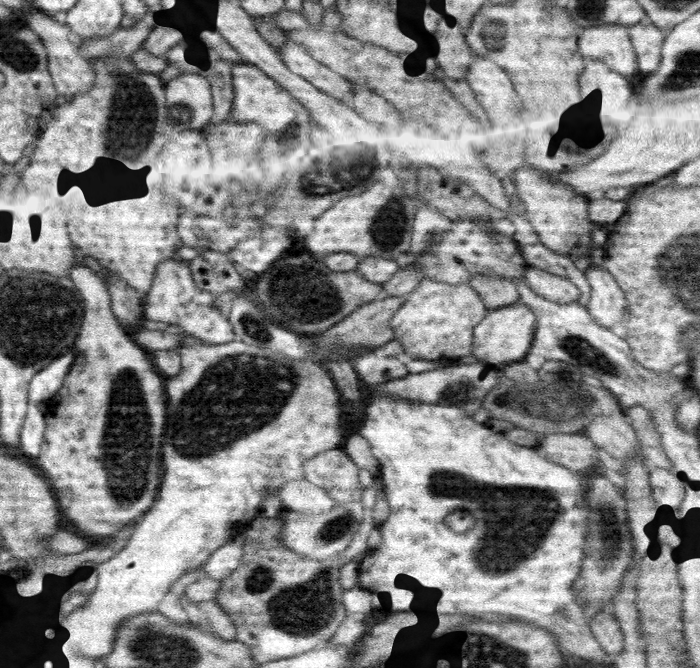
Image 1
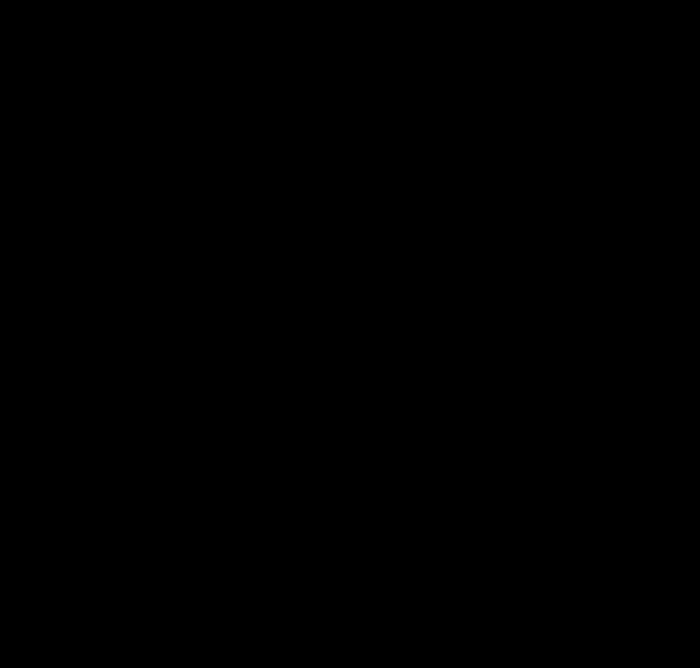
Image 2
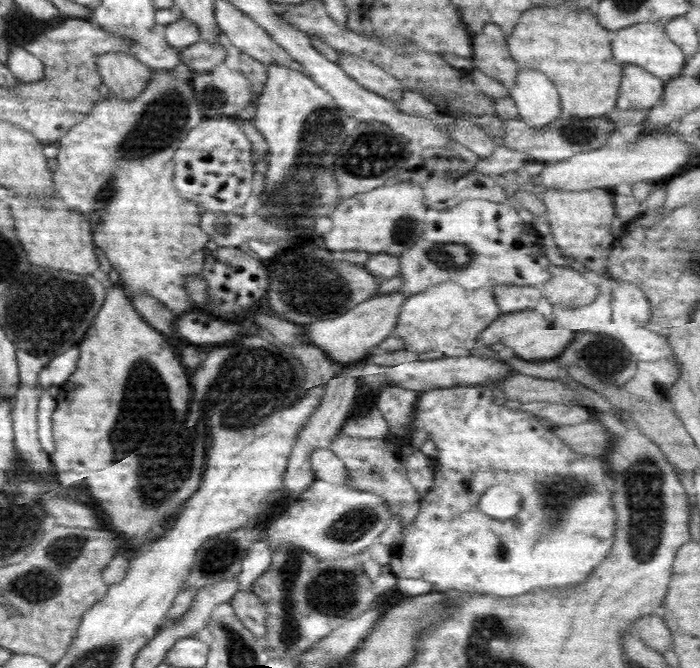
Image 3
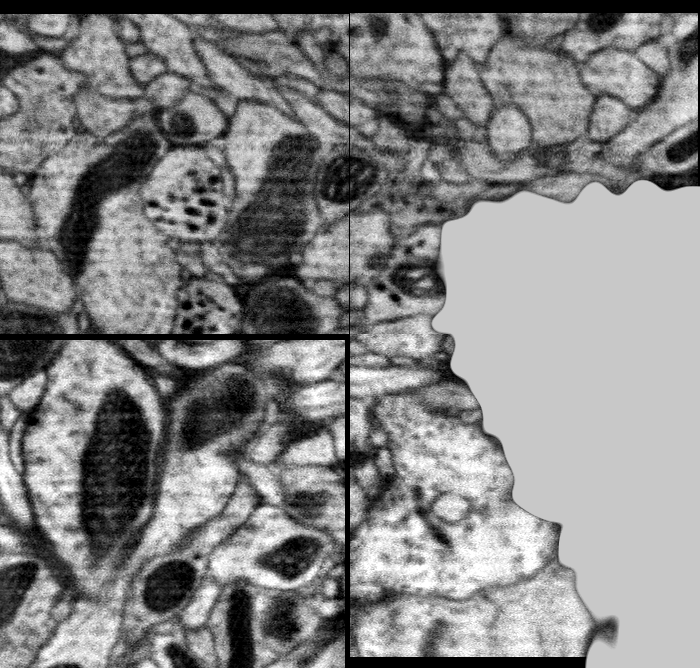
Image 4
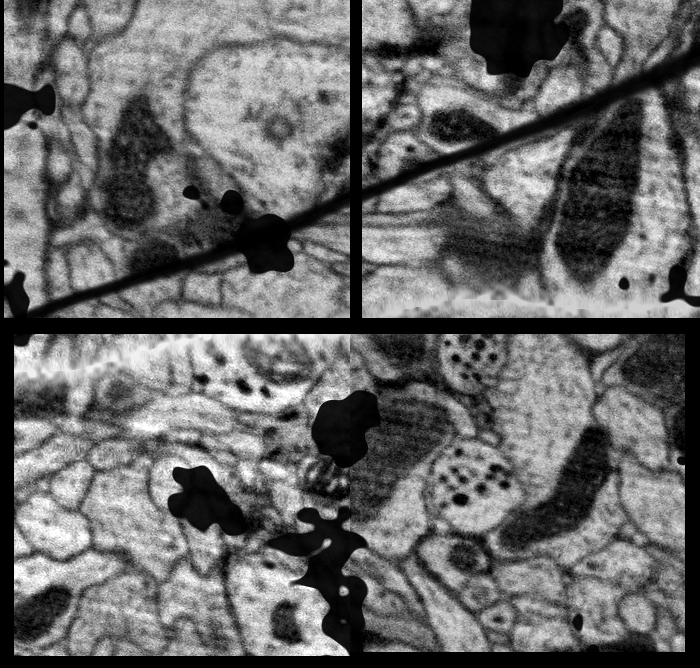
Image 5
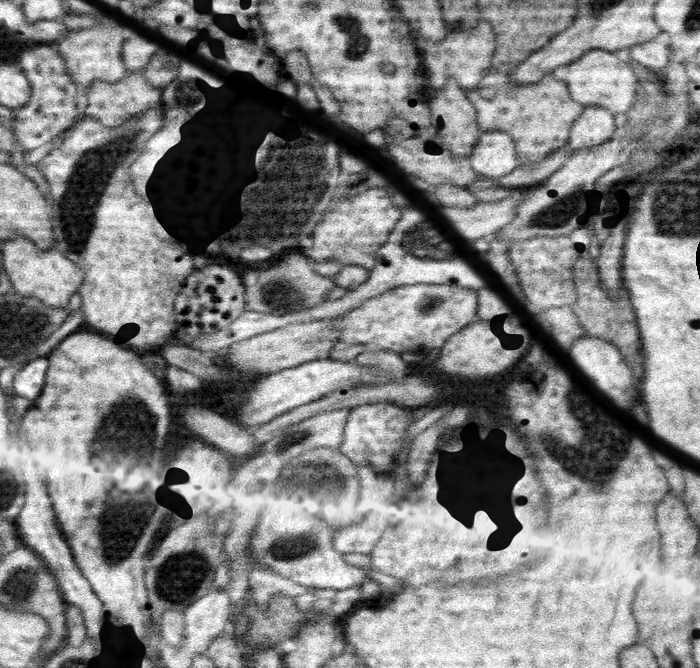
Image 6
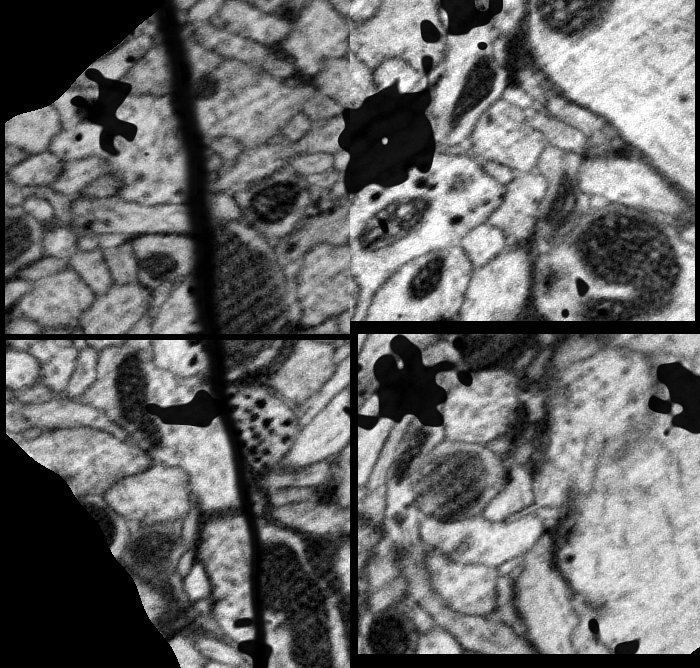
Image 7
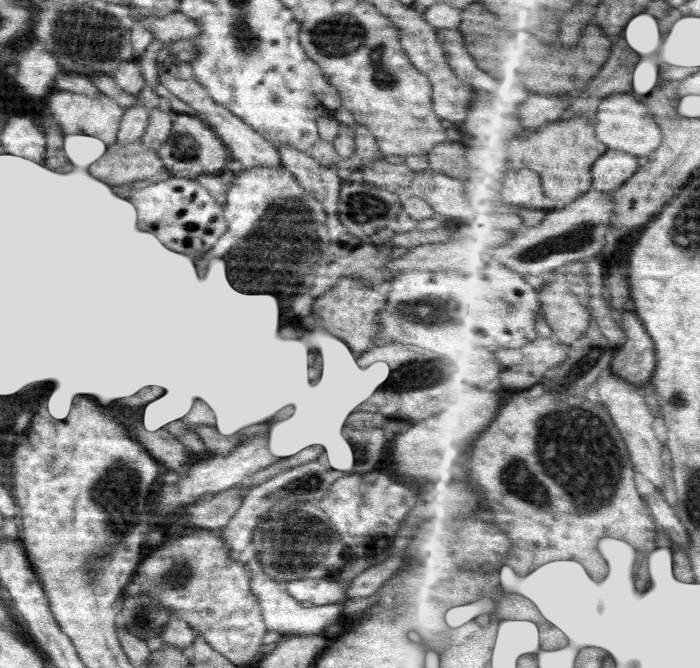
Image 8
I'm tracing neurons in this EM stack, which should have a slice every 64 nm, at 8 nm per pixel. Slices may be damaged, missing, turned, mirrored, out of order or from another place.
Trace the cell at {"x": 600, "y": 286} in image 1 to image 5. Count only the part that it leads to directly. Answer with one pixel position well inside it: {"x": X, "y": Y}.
{"x": 92, "y": 275}

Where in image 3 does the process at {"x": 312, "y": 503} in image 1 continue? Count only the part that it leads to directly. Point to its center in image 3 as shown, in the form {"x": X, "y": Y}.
{"x": 328, "y": 468}

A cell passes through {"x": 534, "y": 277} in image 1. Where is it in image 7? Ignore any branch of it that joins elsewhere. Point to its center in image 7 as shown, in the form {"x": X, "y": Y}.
{"x": 516, "y": 216}

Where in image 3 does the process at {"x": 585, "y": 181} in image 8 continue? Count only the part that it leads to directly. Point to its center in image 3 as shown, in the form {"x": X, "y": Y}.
{"x": 567, "y": 44}

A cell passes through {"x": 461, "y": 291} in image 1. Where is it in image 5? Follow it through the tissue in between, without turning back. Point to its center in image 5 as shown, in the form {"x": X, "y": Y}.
{"x": 287, "y": 284}

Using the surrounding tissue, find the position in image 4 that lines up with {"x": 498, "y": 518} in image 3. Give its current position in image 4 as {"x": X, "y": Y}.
{"x": 448, "y": 523}

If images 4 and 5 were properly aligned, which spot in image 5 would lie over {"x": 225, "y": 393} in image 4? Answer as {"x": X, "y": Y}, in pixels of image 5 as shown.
{"x": 477, "y": 272}

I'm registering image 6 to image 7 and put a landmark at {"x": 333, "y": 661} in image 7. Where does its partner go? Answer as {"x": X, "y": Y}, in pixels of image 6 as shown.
{"x": 133, "y": 548}

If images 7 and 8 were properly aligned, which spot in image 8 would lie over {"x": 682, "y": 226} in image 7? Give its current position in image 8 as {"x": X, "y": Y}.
{"x": 640, "y": 476}

